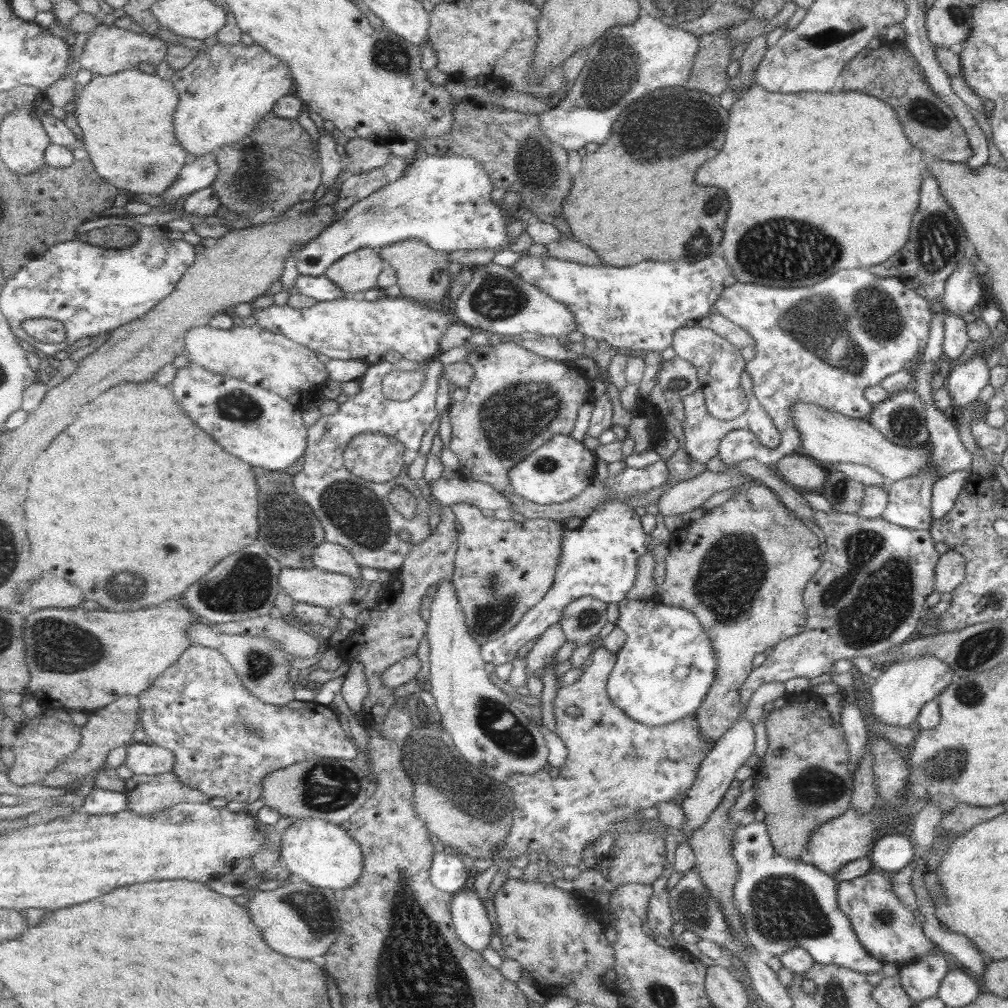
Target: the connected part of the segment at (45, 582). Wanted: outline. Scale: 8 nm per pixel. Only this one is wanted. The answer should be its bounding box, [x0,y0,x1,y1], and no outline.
[12,572,87,617]

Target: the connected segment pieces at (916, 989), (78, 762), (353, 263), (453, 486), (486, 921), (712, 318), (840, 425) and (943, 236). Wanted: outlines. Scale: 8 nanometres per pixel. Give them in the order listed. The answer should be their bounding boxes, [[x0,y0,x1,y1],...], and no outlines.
[[899,946,949,1001],[44,695,141,788],[327,247,386,296],[426,475,515,512],[453,891,494,953],[691,312,756,349],[790,403,930,485],[892,169,969,301]]

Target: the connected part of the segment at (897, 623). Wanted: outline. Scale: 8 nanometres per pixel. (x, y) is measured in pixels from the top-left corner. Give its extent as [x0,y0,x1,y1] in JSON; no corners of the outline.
[741,510,941,709]

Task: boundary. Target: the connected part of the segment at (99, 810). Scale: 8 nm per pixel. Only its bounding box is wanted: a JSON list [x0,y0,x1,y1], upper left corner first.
[82,788,130,815]

